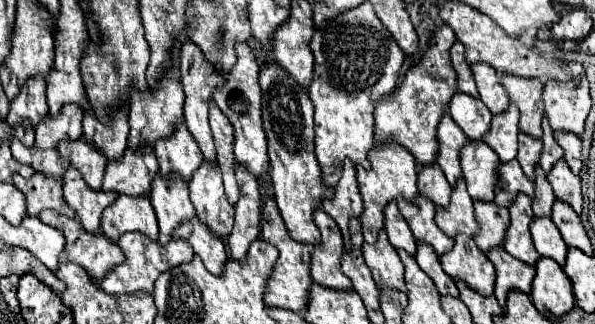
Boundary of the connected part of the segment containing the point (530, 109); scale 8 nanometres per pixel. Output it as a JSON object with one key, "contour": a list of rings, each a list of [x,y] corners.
{"contour":[[[502,75],[502,85],[510,101],[520,109],[520,131],[540,139],[542,137],[542,89],[544,83],[538,79],[520,79]]]}

